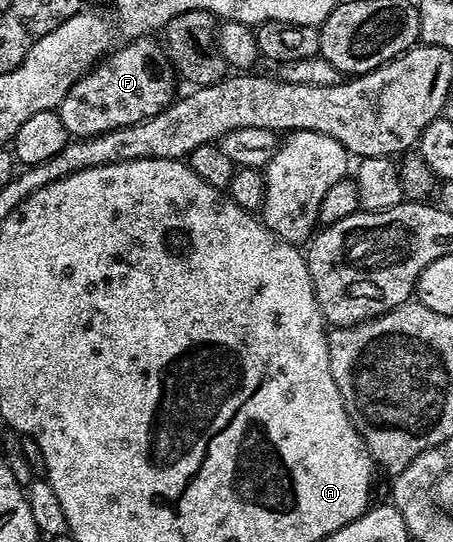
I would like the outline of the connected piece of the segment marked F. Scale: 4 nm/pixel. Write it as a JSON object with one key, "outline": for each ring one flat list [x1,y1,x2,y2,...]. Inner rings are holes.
{"outline":[[142,36,126,41,122,50,114,49,71,87,59,107,69,135,84,140,115,128,127,128,131,124,139,124,144,118,155,116,174,101,175,71,162,43,151,39]]}

